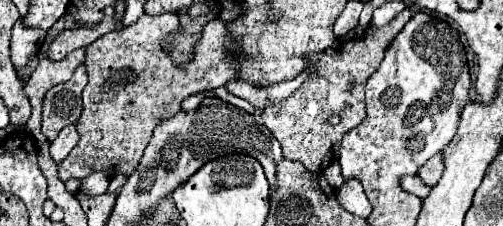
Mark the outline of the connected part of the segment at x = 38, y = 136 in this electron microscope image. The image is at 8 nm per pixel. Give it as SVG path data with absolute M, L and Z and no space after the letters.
M46 45L40 49L40 65L36 67L30 81L24 87L32 103L32 115L26 123L26 133L34 139L38 147L46 141L46 137L40 131L40 119L42 119L40 113L42 113L42 101L46 97L46 91L50 91L50 87L58 83L66 83L72 77L74 69L84 63L84 53L86 53L86 49L76 49L70 55L66 55L62 61L50 61L46 57L46 49L48 49Z

